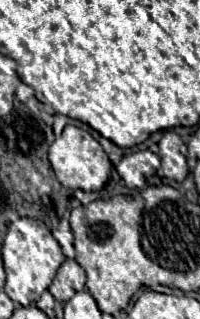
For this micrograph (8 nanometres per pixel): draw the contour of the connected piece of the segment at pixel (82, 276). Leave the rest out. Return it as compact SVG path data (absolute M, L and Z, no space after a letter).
M66 260L58 268L58 274L56 274L56 278L48 290L58 302L66 302L76 292L84 290L84 286L86 286L86 272L78 266L76 260Z

